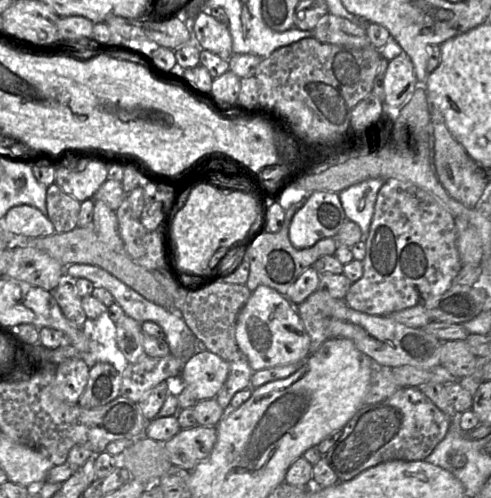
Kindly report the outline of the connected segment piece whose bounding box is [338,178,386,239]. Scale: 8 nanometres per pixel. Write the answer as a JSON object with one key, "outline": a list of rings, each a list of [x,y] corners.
{"outline":[[[379,178],[368,179],[338,193],[347,219],[359,225],[363,239],[369,232],[377,195],[385,181]]]}

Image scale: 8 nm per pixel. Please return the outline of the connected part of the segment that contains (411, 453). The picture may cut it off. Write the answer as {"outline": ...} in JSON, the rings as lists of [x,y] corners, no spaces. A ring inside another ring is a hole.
{"outline":[[[402,387],[388,398],[364,405],[343,427],[340,438],[323,454],[339,481],[348,481],[362,471],[389,460],[424,460],[445,437],[452,419],[418,387]]]}

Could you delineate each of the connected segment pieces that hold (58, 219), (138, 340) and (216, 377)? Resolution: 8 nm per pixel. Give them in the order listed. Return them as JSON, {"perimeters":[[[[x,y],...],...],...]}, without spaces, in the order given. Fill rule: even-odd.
{"perimeters":[[[[56,183],[47,187],[48,218],[56,233],[69,232],[78,227],[81,202],[65,193]]],[[[125,315],[116,323],[117,345],[129,363],[138,362],[144,355],[141,324]]],[[[209,350],[199,351],[184,365],[181,377],[197,401],[215,398],[229,374],[229,363]]]]}

